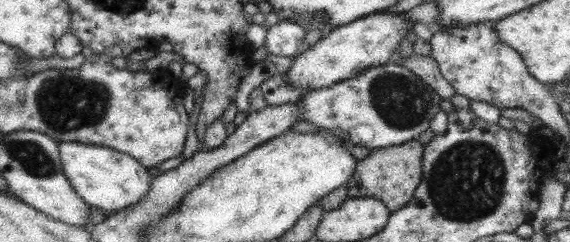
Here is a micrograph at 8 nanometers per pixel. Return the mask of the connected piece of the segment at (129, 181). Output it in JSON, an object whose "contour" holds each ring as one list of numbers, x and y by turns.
{"contour":[[62,142,57,148,64,177,76,195,90,208,101,209,106,217,142,199,149,188,150,180,146,168,129,155,108,147,76,142]]}

